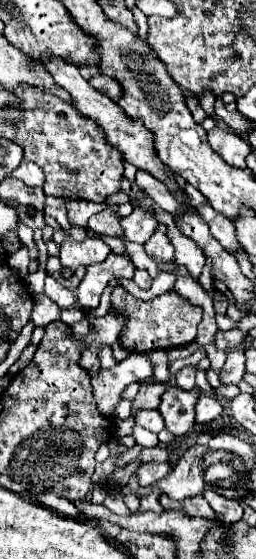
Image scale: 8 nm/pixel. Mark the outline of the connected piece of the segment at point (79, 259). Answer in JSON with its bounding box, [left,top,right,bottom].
[60,236,110,272]

